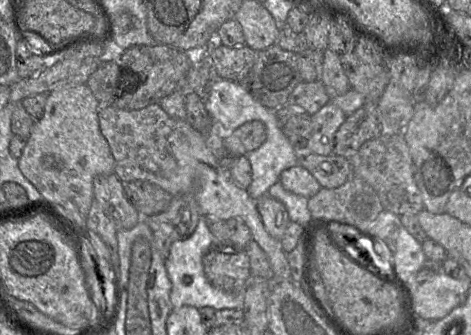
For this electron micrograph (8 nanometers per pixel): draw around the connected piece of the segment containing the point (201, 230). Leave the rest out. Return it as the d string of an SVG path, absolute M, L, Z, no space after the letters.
M202 216L191 236L183 240L176 240L171 244L169 255L165 260L165 268L172 284L170 293L172 309L185 305L193 306L197 309L211 307L214 310L243 308L244 291L241 293L226 293L213 287L205 277L202 258L214 242L215 238L208 230Z

